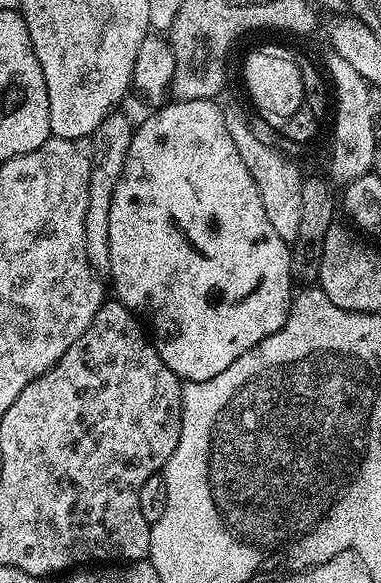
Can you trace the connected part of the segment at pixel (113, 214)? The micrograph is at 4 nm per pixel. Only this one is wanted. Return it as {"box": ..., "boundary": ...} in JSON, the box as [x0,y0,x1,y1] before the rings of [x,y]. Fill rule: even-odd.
{"box":[108,99,292,382],"boundary":[[[174,99],[155,108],[154,114],[144,118],[142,125],[140,121],[132,135],[132,147],[128,147],[128,155],[124,159],[124,171],[120,175],[120,183],[116,183],[114,188],[112,211],[108,211],[108,251],[112,255],[109,280],[114,281],[113,296],[131,313],[145,318],[160,359],[164,359],[164,363],[183,382],[207,381],[220,375],[220,371],[228,371],[228,367],[232,367],[232,363],[236,363],[240,355],[244,355],[252,347],[268,339],[268,335],[284,327],[292,304],[291,246],[284,239],[280,239],[280,235],[276,235],[276,227],[268,223],[268,215],[264,215],[264,203],[260,203],[260,191],[256,191],[256,183],[252,175],[248,175],[248,167],[244,167],[244,159],[240,159],[236,151],[236,143],[232,143],[232,135],[228,135],[228,127],[224,123],[221,108],[214,104],[213,100]]]}

